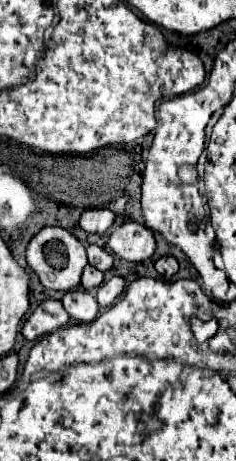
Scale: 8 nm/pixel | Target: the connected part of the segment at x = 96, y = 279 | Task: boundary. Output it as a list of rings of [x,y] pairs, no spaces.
[[[87,265],[83,269],[83,275],[81,275],[81,285],[85,289],[93,289],[93,287],[99,287],[103,283],[103,273],[91,265]]]

